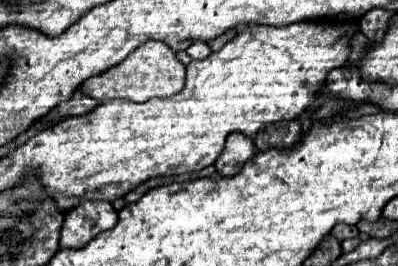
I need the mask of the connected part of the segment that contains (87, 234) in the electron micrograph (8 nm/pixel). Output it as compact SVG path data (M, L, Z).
M83 201L65 215L61 229L63 249L81 249L101 231L117 225L117 211L109 201Z

